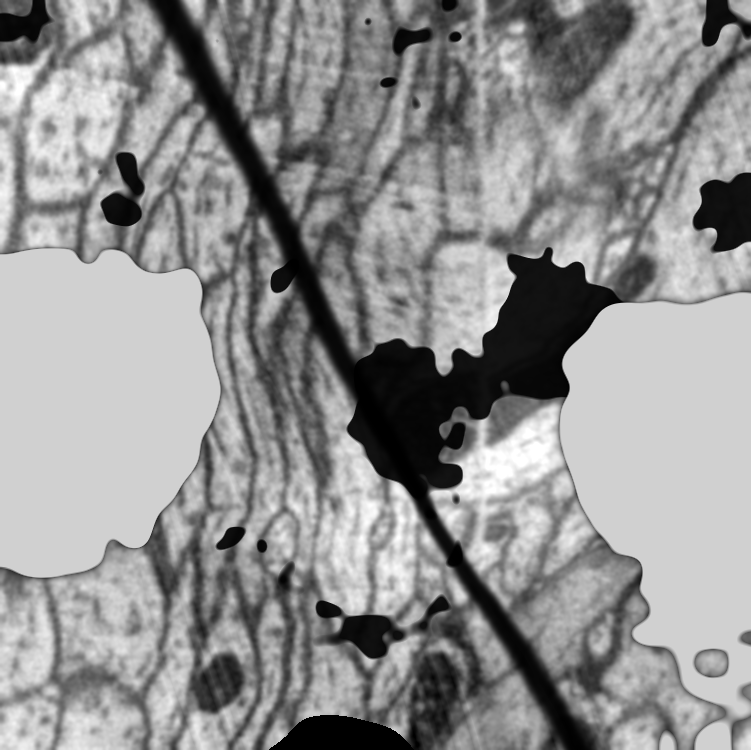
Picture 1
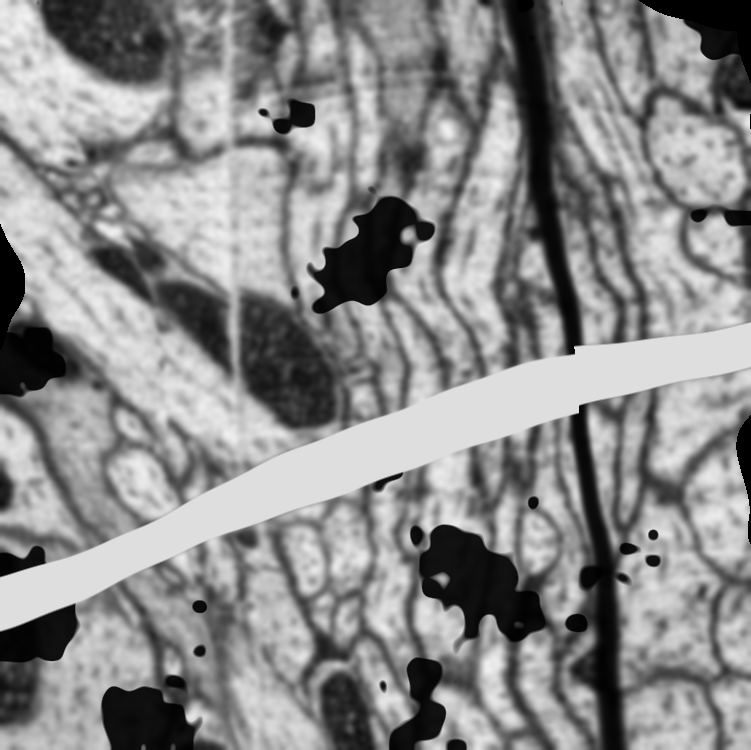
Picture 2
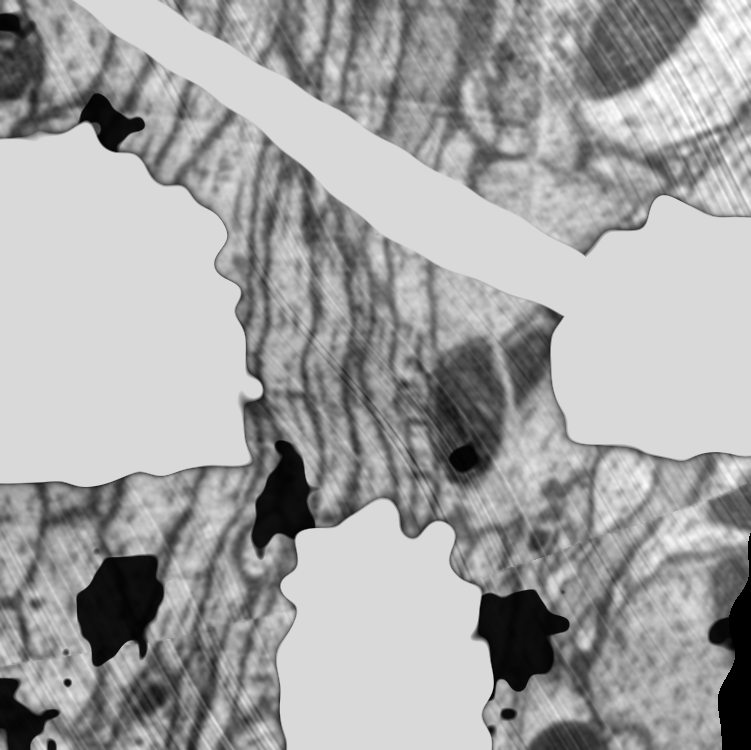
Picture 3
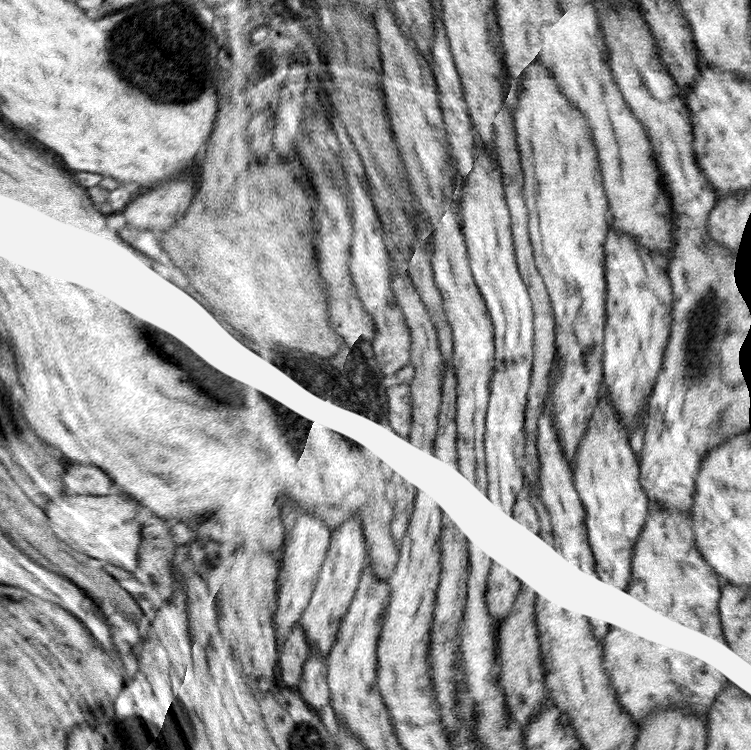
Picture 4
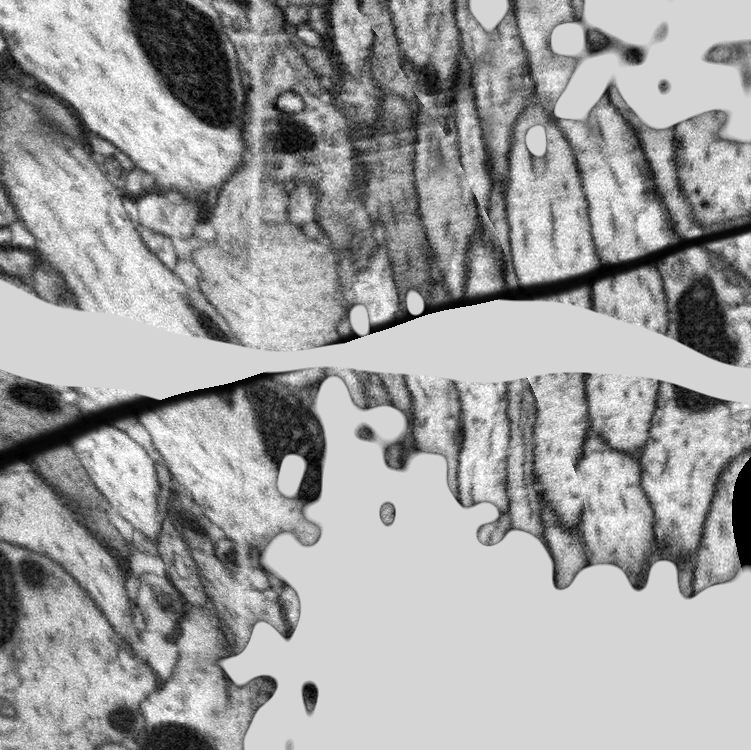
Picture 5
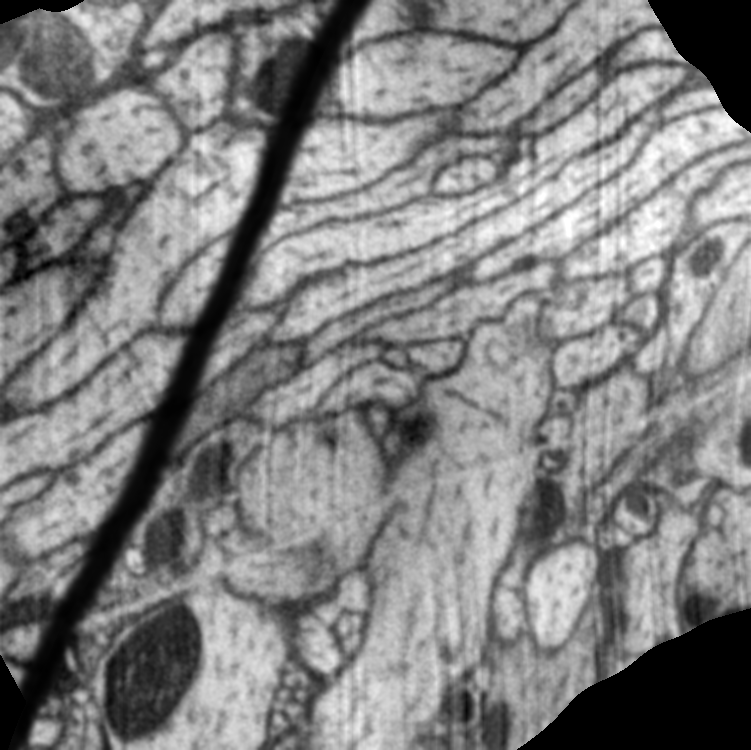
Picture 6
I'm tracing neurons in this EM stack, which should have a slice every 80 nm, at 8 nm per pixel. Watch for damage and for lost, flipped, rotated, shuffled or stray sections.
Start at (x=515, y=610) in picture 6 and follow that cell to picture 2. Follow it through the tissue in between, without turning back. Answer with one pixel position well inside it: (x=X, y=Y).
(x=131, y=428)

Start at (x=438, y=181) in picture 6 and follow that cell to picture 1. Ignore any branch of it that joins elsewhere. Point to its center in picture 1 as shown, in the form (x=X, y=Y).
(x=277, y=547)

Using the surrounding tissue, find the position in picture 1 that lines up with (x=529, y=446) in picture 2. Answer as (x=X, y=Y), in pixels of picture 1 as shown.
(x=277, y=436)

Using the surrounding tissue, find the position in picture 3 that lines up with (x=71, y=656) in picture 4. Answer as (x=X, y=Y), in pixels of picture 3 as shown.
(x=634, y=660)

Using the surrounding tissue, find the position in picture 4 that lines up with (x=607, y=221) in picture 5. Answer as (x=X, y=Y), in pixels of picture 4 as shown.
(x=623, y=204)

